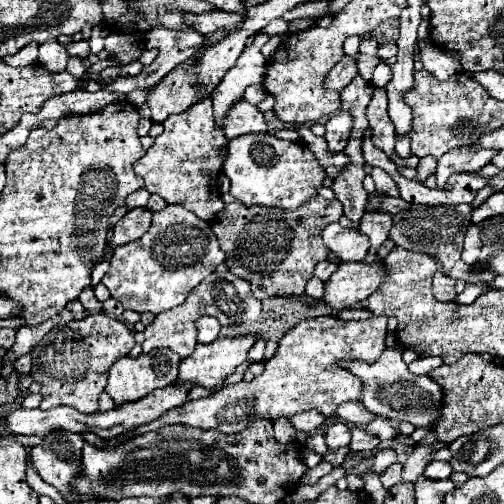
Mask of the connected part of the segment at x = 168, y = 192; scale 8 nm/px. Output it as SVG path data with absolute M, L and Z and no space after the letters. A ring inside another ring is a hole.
M202 98L192 108L170 114L164 122L164 132L156 136L146 156L134 164L134 172L144 178L144 188L150 194L162 196L168 204L182 204L202 220L212 220L224 208L218 192L218 172L222 168L224 146L228 144L222 132L216 132L212 100Z

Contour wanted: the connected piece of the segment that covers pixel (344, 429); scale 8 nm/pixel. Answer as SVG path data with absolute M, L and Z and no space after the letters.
M332 422L326 432L326 444L330 450L340 450L350 446L350 426L346 422Z

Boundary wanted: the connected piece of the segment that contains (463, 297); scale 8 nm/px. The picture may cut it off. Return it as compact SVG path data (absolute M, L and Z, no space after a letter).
M496 277L493 281L483 284L467 284L464 290L456 297L456 301L460 304L472 304L480 294L486 292L490 288L498 288L496 286Z

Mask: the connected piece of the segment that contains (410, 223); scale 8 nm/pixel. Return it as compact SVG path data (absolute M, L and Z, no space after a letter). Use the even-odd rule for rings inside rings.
M410 204L410 208L398 212L394 216L394 224L390 230L390 238L412 252L424 252L432 254L440 260L440 264L448 270L460 260L464 232L468 230L472 218L470 204L458 204L458 206L424 206L424 204Z

